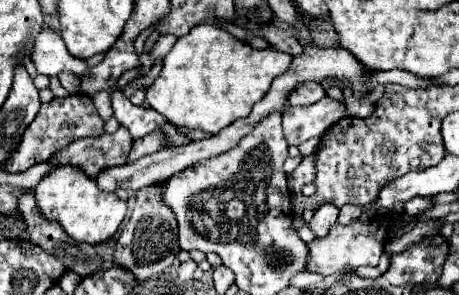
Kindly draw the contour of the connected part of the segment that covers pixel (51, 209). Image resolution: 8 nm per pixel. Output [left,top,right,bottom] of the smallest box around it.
[34,167,126,245]

